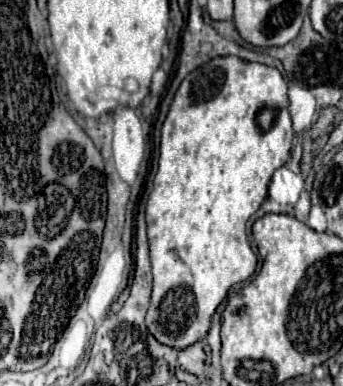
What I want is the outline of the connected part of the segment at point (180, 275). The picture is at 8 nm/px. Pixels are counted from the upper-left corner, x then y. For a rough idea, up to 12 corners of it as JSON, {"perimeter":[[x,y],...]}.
{"perimeter":[[236,55],[180,85],[146,203],[150,333],[186,347],[256,271],[294,139]]}

